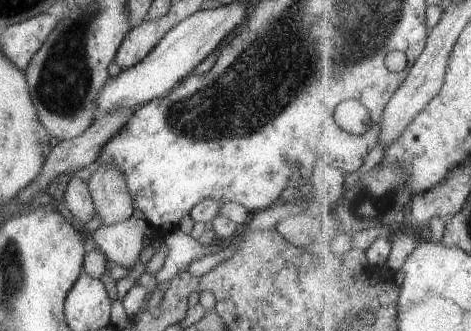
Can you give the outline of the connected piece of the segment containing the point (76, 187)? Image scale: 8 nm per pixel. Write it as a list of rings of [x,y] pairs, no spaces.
[[[72,176],[71,181],[67,184],[64,198],[77,224],[86,224],[95,217],[95,204],[88,182],[85,180]]]

